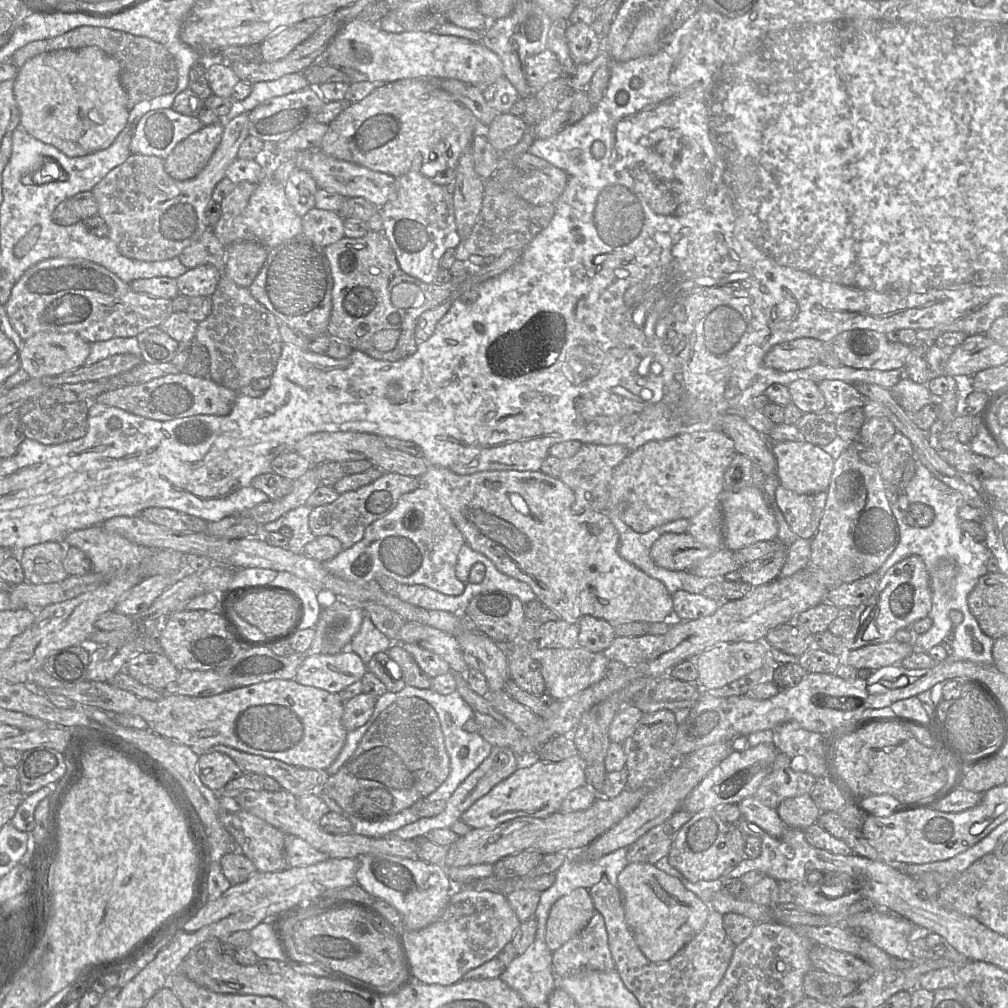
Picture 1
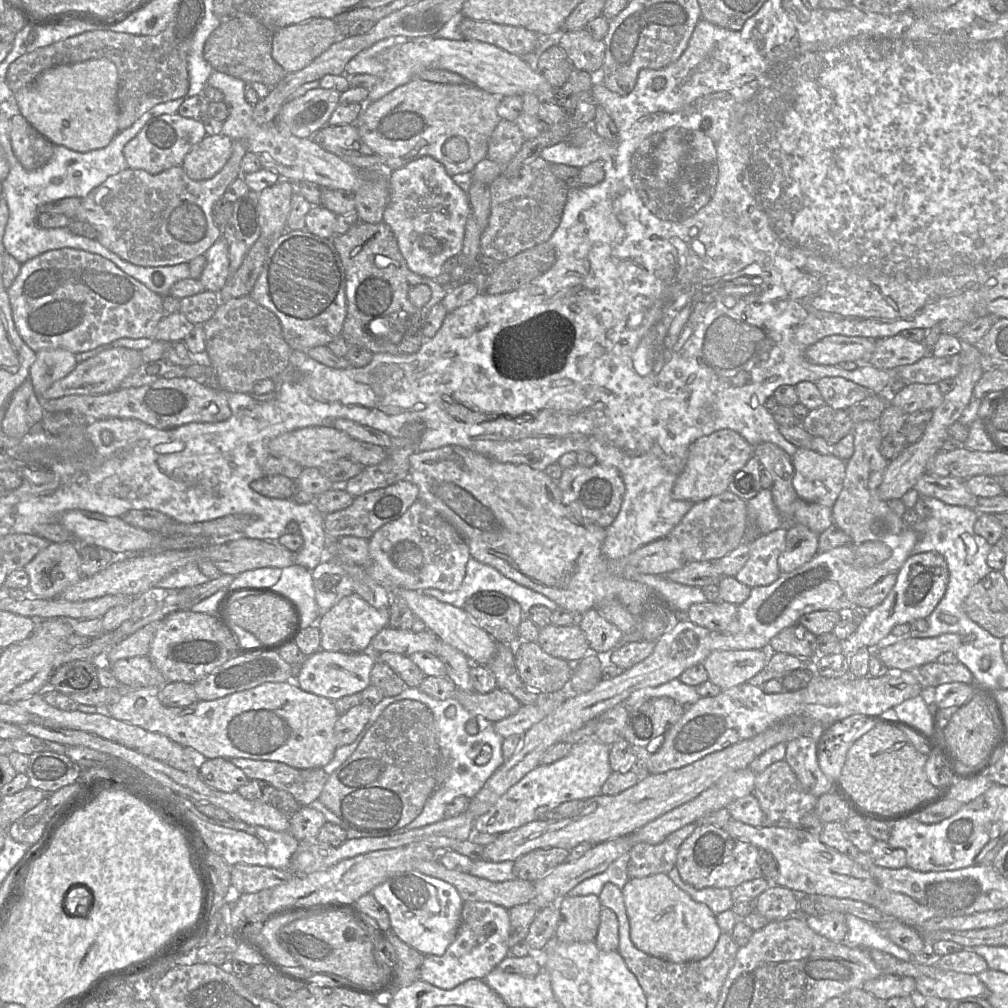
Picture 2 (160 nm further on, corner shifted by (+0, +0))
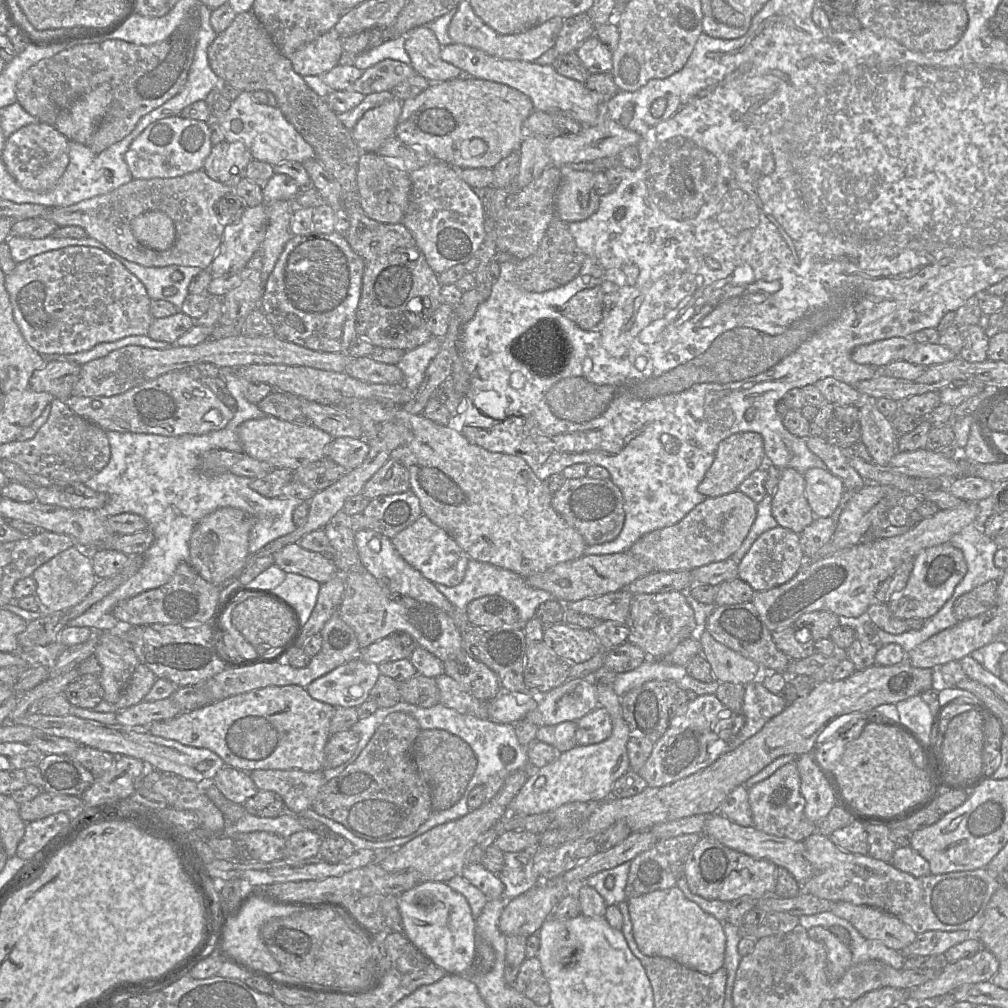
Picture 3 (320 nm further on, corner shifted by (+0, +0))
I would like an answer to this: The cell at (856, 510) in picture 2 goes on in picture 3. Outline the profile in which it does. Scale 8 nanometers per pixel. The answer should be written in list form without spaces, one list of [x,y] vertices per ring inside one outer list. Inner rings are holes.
[[[863,399],[859,405],[861,438],[872,461],[886,467],[897,452],[897,437],[892,420],[877,408],[877,399]]]

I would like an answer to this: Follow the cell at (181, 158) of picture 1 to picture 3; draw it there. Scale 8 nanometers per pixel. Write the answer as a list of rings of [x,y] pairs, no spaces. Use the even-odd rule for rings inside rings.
[[[223,141],[213,145],[202,170],[214,181],[235,186],[245,177],[248,164],[253,160],[242,142]]]

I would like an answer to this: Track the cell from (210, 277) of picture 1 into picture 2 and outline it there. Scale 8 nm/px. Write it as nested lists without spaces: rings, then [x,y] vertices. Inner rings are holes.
[[[221,236],[205,253],[206,266],[199,277],[205,290],[220,292],[230,277],[229,250]]]

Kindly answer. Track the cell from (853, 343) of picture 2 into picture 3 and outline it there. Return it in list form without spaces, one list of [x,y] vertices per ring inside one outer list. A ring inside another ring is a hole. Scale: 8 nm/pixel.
[[[893,337],[860,345],[853,350],[851,358],[858,364],[883,368],[894,361],[907,361],[915,348],[916,342],[912,338]]]

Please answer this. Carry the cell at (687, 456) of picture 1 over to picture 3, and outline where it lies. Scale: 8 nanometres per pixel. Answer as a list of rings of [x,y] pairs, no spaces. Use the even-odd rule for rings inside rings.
[[[738,432],[722,440],[715,453],[712,465],[706,472],[697,490],[707,498],[718,497],[738,490],[740,484],[755,470],[765,467],[764,441],[757,432]]]

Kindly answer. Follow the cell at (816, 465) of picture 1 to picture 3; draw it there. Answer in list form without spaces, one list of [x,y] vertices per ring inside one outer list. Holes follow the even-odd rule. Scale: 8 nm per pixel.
[[[811,468],[803,475],[806,498],[815,517],[831,517],[845,492],[843,481],[826,468]]]

